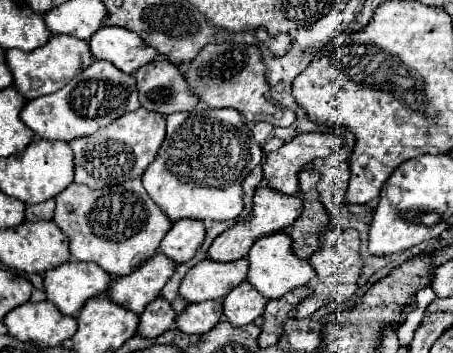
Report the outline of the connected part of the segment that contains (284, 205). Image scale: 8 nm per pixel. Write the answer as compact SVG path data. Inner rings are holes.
M267 186L265 188L257 188L257 192L253 196L251 214L213 240L213 244L209 248L209 258L217 260L217 262L235 262L235 260L245 258L249 248L253 246L253 242L257 238L269 236L271 232L281 232L281 230L289 228L295 222L295 218L299 218L301 210L303 208L301 208L301 198L299 196L287 196L287 194L275 192L275 190L267 188Z

